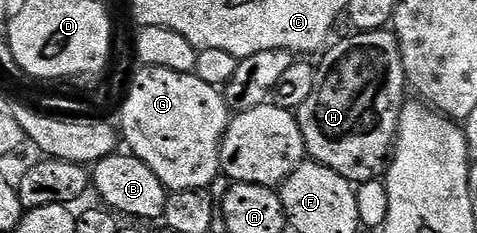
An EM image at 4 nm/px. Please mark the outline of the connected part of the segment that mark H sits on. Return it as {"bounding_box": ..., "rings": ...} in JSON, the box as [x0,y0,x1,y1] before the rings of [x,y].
{"bounding_box":[295,28,409,184],"rings":[[[388,28],[382,30],[352,32],[352,35],[350,35],[349,38],[344,38],[341,42],[334,42],[335,41],[323,51],[323,54],[325,54],[324,59],[320,62],[320,66],[318,62],[318,65],[315,67],[316,79],[314,80],[314,88],[310,92],[310,96],[306,96],[306,100],[295,111],[296,123],[300,125],[300,131],[304,137],[304,149],[307,157],[311,159],[311,161],[320,162],[326,168],[334,168],[334,172],[338,172],[338,176],[342,176],[345,180],[353,184],[383,179],[392,156],[392,147],[396,144],[396,129],[400,123],[400,113],[402,112],[402,108],[406,101],[404,90],[407,91],[409,89],[408,79],[404,77],[404,69],[402,68],[400,46],[396,43],[395,33]]]}

